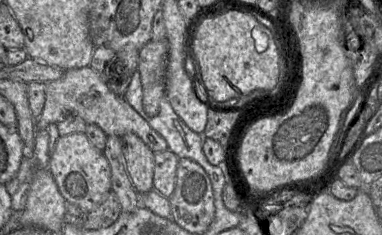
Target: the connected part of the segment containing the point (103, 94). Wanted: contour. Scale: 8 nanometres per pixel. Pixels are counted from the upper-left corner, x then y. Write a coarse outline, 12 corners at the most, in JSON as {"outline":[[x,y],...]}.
{"outline":[[91,67],[45,83],[36,121],[68,116],[107,136],[134,133],[154,152],[166,140]]}

